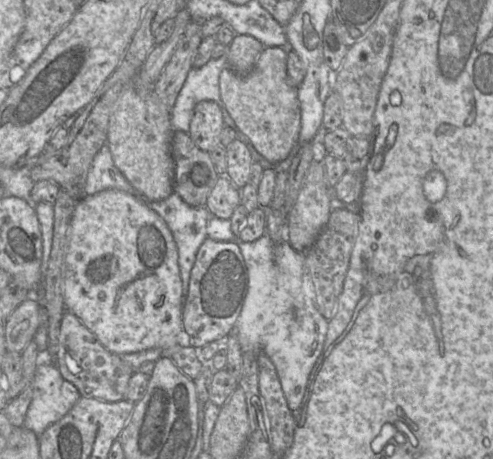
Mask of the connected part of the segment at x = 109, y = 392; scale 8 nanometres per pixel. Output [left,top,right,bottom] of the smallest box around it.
[56,311,136,402]

